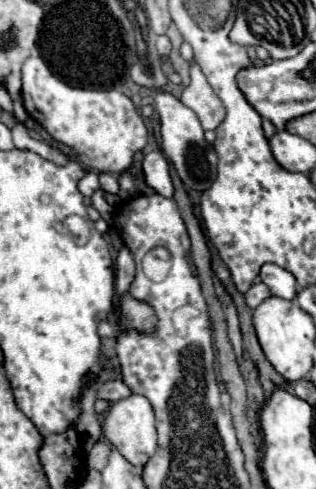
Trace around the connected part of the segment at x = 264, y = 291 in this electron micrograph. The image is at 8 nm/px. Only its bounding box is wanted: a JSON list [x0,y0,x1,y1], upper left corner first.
[245,283,271,309]

